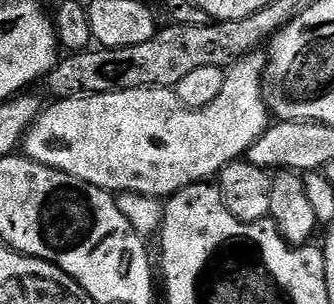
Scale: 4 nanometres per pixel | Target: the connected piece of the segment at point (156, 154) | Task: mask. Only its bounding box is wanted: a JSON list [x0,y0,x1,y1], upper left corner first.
[23,52,271,200]

